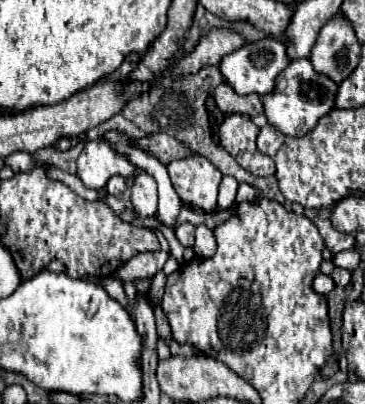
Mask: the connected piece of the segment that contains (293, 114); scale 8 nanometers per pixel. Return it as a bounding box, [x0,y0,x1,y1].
[263,59,337,137]

